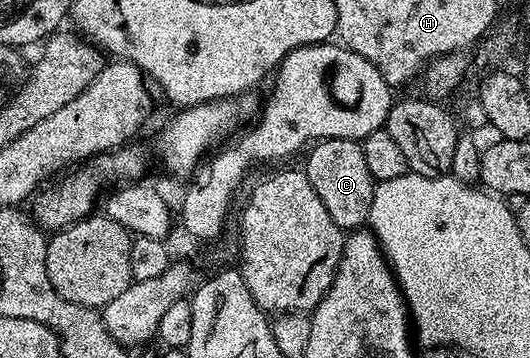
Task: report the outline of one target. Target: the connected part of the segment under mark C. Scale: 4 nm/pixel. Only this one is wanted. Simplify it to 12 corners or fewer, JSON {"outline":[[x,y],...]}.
{"outline":[[322,138],[303,163],[331,220],[369,221],[375,183],[361,142]]}

